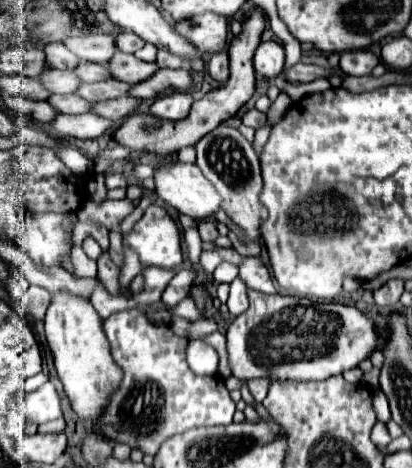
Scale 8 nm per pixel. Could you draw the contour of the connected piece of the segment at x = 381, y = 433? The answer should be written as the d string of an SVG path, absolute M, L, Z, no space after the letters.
M377 422L377 424L375 424L375 430L371 432L371 440L375 442L375 446L377 446L379 450L383 450L383 448L391 442L389 430L387 430L387 426L385 426L383 422Z

